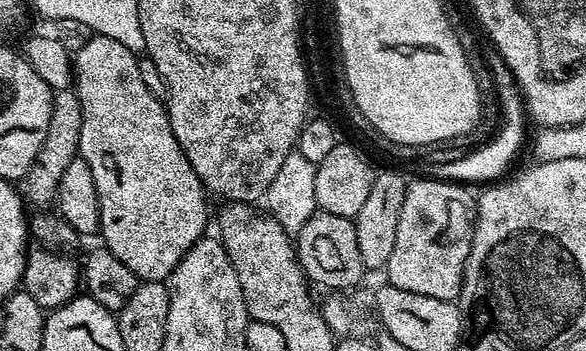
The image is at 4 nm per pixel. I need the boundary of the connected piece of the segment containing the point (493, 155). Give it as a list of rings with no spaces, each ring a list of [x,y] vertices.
[[[492,45],[483,48],[484,61],[491,71],[494,81],[495,91],[497,93],[498,103],[500,105],[501,120],[495,133],[486,141],[482,147],[470,152],[464,153],[457,159],[450,162],[427,162],[423,174],[430,179],[438,179],[442,182],[469,183],[468,181],[480,181],[479,183],[488,183],[501,178],[504,172],[519,153],[526,135],[526,123],[528,116],[525,112],[525,100],[515,81],[514,74],[507,67],[507,63],[500,53]]]

